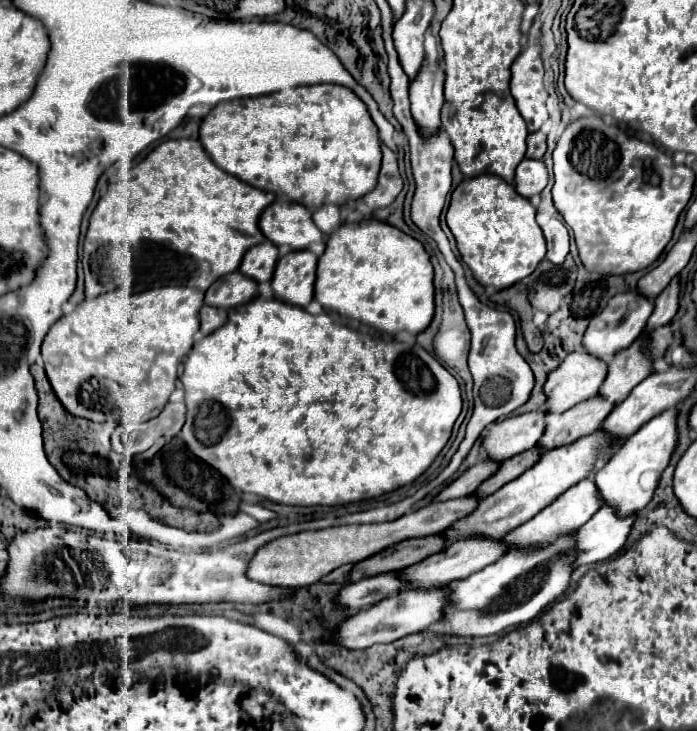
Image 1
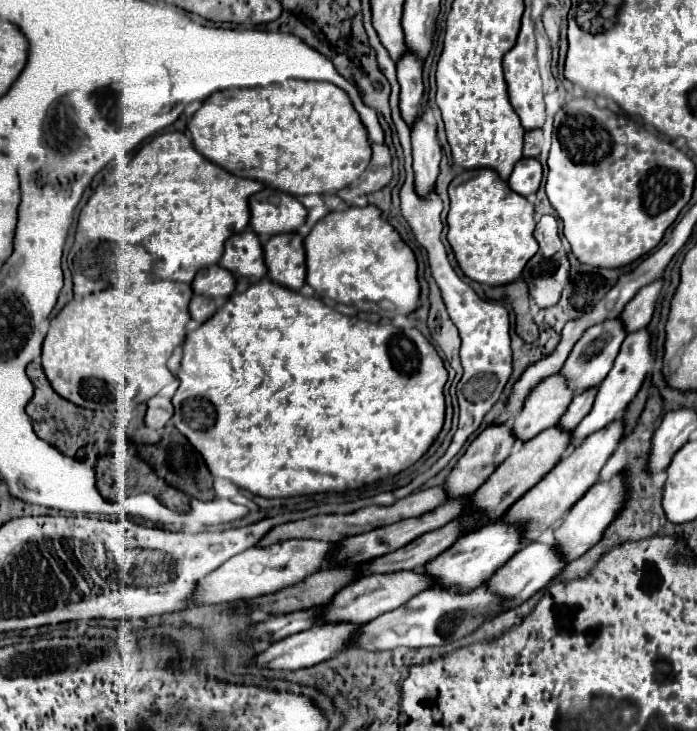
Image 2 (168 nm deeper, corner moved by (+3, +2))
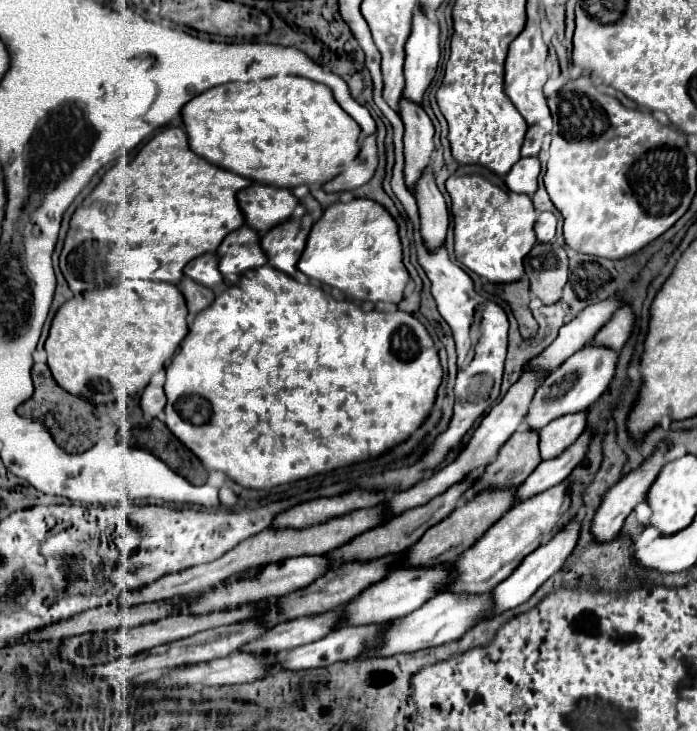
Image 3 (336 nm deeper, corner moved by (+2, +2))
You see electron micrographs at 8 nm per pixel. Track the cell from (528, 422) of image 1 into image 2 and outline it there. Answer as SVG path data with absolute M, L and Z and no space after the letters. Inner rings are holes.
M488 426L484 432L480 432L472 440L468 450L462 454L458 464L448 474L446 484L444 484L446 496L448 498L468 498L468 496L472 496L472 492L476 492L488 480L488 476L508 458L508 454L512 452L512 448L516 444L518 444L518 440L512 436L510 426Z

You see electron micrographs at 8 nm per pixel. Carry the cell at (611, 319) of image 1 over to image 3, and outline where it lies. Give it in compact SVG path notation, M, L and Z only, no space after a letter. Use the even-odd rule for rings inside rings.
M585 346L577 350L569 360L565 360L559 370L555 370L535 392L535 398L531 402L529 414L523 420L523 426L527 428L543 428L547 422L569 414L569 412L579 412L595 404L601 394L607 390L611 384L615 370L617 370L617 360L619 352L607 348L607 346Z

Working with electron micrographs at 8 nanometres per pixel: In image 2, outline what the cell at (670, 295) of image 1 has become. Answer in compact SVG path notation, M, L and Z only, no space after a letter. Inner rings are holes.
M646 328L634 332L634 334L628 334L626 340L622 342L622 348L620 348L620 354L614 362L614 368L610 370L610 374L606 376L606 380L598 386L598 392L596 392L596 400L594 400L594 406L590 410L590 414L574 428L572 432L572 442L570 442L570 450L582 442L586 436L594 434L596 430L602 430L604 426L608 426L612 420L616 420L628 406L628 402L636 396L636 392L640 390L646 374L652 370L652 362L650 362L650 334Z

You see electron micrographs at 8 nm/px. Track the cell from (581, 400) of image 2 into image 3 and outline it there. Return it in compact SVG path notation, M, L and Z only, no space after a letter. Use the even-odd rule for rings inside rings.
M581 410L555 418L545 428L541 428L539 432L541 458L549 460L561 454L567 446L571 446L577 440L577 436L585 430L585 424L587 424L587 410Z

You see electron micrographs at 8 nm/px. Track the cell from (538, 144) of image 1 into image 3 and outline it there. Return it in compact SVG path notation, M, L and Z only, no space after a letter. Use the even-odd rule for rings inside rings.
M529 126L521 148L521 156L536 157L539 154L539 150L541 150L543 136L545 136L545 130L541 126Z

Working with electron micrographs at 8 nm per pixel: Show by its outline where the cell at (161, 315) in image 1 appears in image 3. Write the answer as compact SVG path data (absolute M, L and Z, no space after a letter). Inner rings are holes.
M123 280L115 286L79 294L67 300L57 310L45 341L46 364L55 382L69 394L95 404L117 402L119 398L125 396L131 398L143 392L145 386L151 382L151 376L165 366L165 362L175 354L185 336L187 336L187 302L179 286L169 282Z

